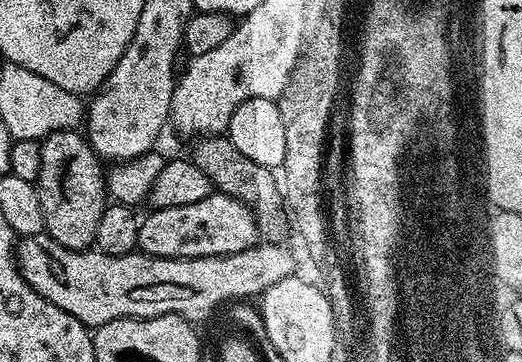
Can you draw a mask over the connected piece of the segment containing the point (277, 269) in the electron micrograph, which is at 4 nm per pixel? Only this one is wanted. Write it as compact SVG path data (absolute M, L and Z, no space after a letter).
M41 234L38 236L25 237L19 241L16 248L16 261L17 267L23 274L24 280L27 284L34 289L42 297L46 298L47 301L54 303L54 306L58 306L59 309L66 310L68 314L72 314L78 318L80 322L89 328L97 328L105 325L106 322L112 322L120 319L148 319L150 317L162 317L162 316L181 316L189 323L199 324L198 322L204 321L210 317L214 310L220 307L222 304L227 305L228 303L246 300L249 298L257 297L261 295L266 288L271 285L276 285L284 274L284 267L281 264L282 260L288 259L293 254L289 247L279 249L276 246L263 246L263 244L257 244L252 248L247 248L244 251L239 251L238 254L226 255L226 256L207 256L206 258L200 259L166 259L163 256L150 256L141 252L135 252L130 255L118 255L110 256L95 249L87 249L83 252L72 251L69 248L61 246L51 240L51 237Z

